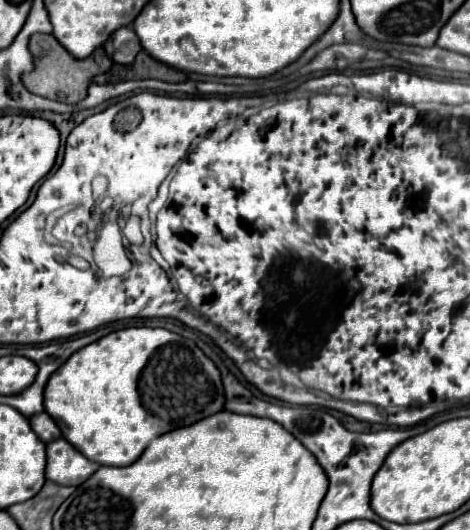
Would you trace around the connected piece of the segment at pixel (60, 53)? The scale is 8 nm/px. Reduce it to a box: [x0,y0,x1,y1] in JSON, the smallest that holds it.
[21,33,113,103]

